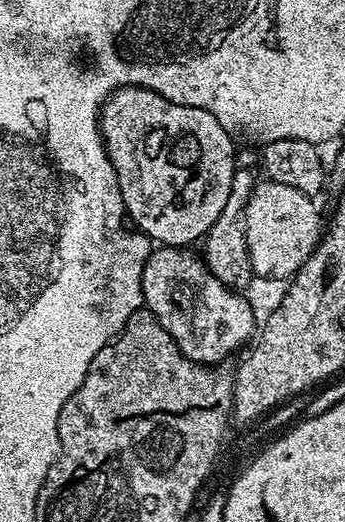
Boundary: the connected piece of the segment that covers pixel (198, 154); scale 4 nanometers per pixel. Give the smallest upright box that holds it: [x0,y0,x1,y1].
[100,85,236,247]

